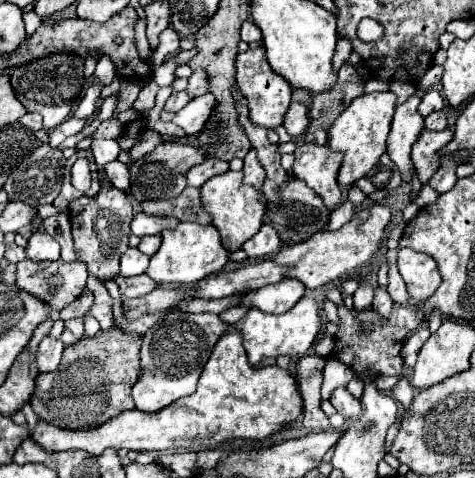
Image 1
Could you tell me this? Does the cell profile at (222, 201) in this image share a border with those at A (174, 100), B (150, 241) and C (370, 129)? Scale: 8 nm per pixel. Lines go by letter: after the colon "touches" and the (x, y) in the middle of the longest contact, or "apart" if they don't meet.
A: apart
B: apart
C: apart

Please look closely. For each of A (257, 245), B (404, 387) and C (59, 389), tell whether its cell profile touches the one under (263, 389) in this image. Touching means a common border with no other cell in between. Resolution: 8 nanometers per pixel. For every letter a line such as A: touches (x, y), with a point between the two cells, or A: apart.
A: apart
B: apart
C: touches (84, 429)

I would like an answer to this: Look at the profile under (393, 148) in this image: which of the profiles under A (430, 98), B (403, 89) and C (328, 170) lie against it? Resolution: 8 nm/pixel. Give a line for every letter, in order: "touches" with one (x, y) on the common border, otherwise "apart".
A: touches (418, 109)
B: touches (406, 99)
C: apart

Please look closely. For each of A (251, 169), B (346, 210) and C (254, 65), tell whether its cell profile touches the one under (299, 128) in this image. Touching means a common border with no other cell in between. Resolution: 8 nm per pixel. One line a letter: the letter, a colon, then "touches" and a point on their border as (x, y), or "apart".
A: apart
B: apart
C: touches (285, 112)

